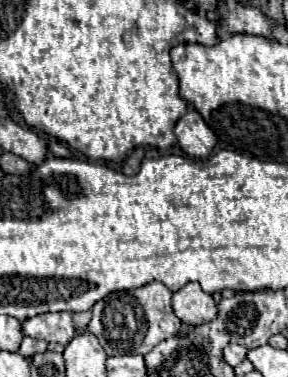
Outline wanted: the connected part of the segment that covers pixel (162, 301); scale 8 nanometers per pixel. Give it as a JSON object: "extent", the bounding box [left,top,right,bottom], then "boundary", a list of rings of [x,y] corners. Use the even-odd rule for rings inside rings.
{"extent":[87,282,181,356],"boundary":[[[149,282],[141,288],[127,292],[113,292],[91,308],[93,318],[87,330],[99,338],[99,344],[103,344],[107,356],[117,356],[117,354],[145,356],[159,342],[177,336],[181,328],[181,320],[175,316],[171,308],[171,296],[173,292],[161,282]]]}

